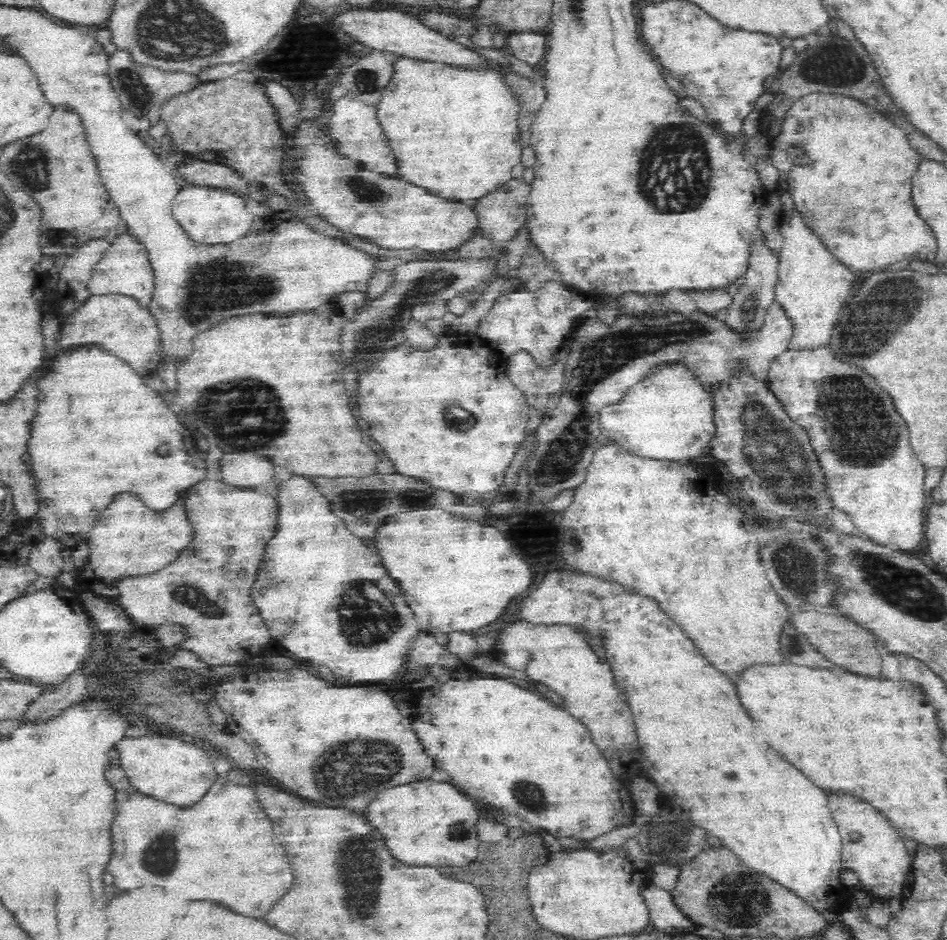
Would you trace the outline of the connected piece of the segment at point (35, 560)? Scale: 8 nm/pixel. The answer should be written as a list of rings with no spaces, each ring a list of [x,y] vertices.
[[[45,536],[44,540],[30,554],[30,565],[43,577],[57,578],[64,568],[64,546],[61,541],[51,536]]]

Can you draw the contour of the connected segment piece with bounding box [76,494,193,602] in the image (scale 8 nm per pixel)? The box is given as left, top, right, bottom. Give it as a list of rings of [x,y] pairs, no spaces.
[[[118,496],[108,510],[104,510],[94,521],[86,543],[89,544],[88,563],[78,572],[77,586],[81,592],[91,592],[96,596],[110,598],[114,602],[120,598],[120,580],[132,576],[144,576],[161,571],[186,550],[193,536],[193,528],[188,522],[182,500],[166,512],[148,510],[136,496]]]

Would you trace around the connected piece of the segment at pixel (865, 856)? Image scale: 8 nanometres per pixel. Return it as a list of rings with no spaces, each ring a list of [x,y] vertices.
[[[828,796],[828,808],[832,810],[832,816],[842,834],[844,870],[853,870],[862,883],[861,889],[869,893],[872,898],[900,899],[913,858],[904,846],[904,842],[900,840],[898,832],[890,826],[890,822],[886,818],[882,818],[874,808],[870,808],[870,804],[864,804],[858,798]]]

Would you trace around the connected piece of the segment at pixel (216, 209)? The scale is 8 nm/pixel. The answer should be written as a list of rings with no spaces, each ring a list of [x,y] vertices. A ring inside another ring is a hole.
[[[190,185],[180,188],[172,203],[174,218],[194,243],[232,244],[248,235],[254,216],[246,210],[246,197],[217,187]]]

